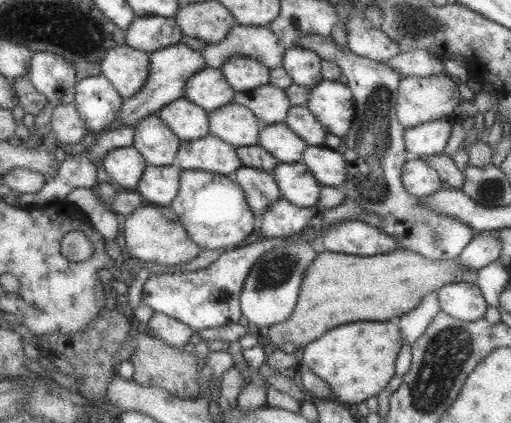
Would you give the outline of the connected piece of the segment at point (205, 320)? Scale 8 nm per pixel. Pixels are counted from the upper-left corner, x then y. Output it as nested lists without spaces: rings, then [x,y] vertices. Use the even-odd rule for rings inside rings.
[[[264,237],[262,241],[224,250],[214,262],[203,269],[150,273],[141,287],[141,302],[154,312],[180,320],[180,323],[193,331],[237,323],[241,315],[239,295],[247,273],[264,253],[282,247],[285,241],[287,238]]]

